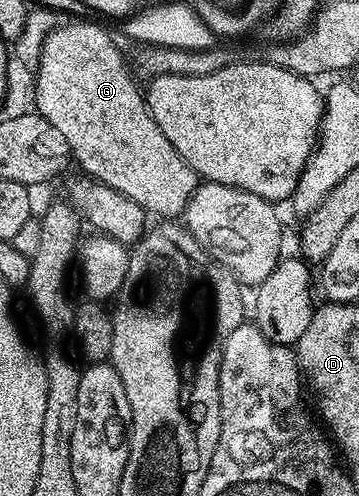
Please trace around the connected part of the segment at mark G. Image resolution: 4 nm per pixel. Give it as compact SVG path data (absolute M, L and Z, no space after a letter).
M63 22L55 27L54 32L46 39L42 57L36 68L38 76L34 79L34 103L38 106L35 107L37 114L44 116L56 129L60 129L60 134L64 137L64 141L68 141L70 146L73 162L75 164L79 163L83 167L79 168L89 178L98 179L104 185L124 193L124 197L136 201L136 205L140 205L143 211L151 216L159 215L157 217L159 220L170 221L175 217L181 216L185 212L188 201L194 196L194 190L198 187L200 182L199 175L189 167L184 161L184 157L180 157L180 153L176 153L176 149L172 149L172 141L168 141L168 137L164 137L164 133L160 133L160 125L156 125L156 121L150 115L143 92L140 87L138 91L137 85L134 84L134 79L130 76L130 71L126 68L125 61L122 60L122 51L114 44L113 37L104 28L97 27L94 23L65 23Z

